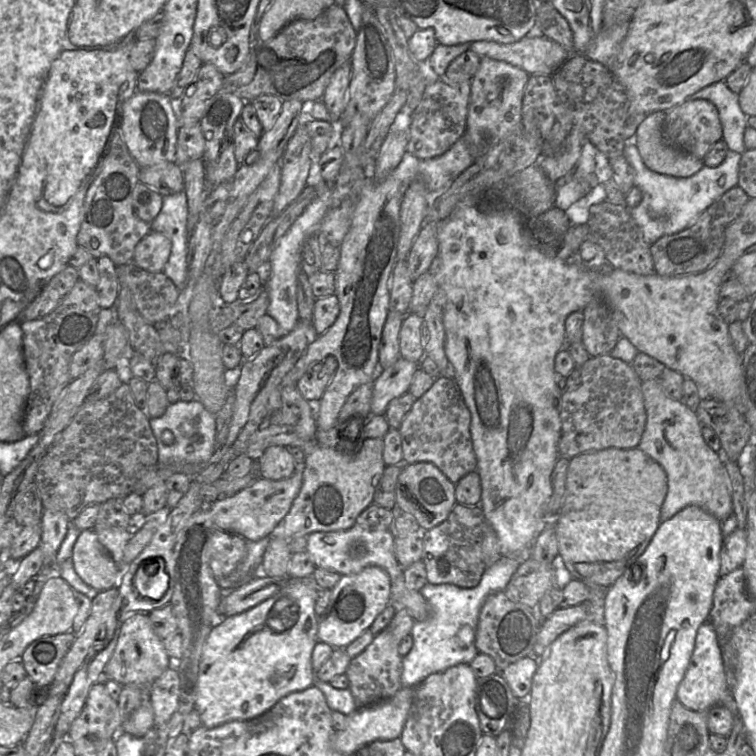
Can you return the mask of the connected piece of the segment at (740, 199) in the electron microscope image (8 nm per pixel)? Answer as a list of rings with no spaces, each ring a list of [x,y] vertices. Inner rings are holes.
[[[732,187],[706,208],[691,226],[678,233],[662,236],[650,245],[654,273],[663,277],[675,277],[707,270],[723,251],[726,228],[742,213],[749,199],[741,187]]]

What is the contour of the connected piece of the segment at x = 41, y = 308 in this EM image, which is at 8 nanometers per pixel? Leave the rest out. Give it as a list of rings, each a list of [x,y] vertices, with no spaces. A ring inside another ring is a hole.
[[[71,265],[66,266],[42,288],[39,295],[20,314],[17,321],[20,323],[36,320],[51,313],[79,280],[78,269]]]

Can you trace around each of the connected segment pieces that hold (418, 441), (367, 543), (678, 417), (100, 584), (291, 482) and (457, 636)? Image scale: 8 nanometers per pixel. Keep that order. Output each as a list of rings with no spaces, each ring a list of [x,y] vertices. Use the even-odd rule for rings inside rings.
[[[450,374],[436,378],[431,388],[417,398],[398,431],[402,439],[403,464],[433,463],[452,483],[476,471],[477,458],[470,432],[471,413]]]
[[[355,524],[348,530],[331,532],[313,532],[307,536],[307,552],[311,555],[316,568],[331,570],[342,575],[356,574],[368,566],[384,569],[391,581],[391,604],[398,606],[400,590],[405,586],[403,570],[394,551],[394,539],[391,530],[368,531]]]
[[[642,381],[641,390],[647,419],[638,448],[660,464],[668,482],[660,524],[690,505],[703,508],[723,522],[733,514],[731,480],[724,465],[727,459],[722,452],[713,451],[705,442],[703,425],[695,410],[681,400],[670,398],[655,381]]]
[[[94,530],[80,532],[73,548],[72,560],[74,569],[86,585],[100,592],[117,587],[121,577],[119,566]]]
[[[299,463],[293,475],[283,480],[270,480],[259,476],[235,495],[217,499],[205,508],[209,508],[218,528],[251,541],[261,540],[271,535],[289,512],[301,489],[303,470],[304,463]]]
[[[502,557],[496,563],[488,566],[481,578],[480,583],[474,588],[460,588],[454,584],[431,584],[427,582],[419,592],[427,600],[431,608],[431,615],[425,621],[415,621],[411,630],[413,646],[410,652],[403,656],[403,671],[401,682],[403,687],[415,687],[429,675],[445,671],[458,664],[470,664],[479,653],[475,647],[475,633],[480,610],[487,597],[493,593],[505,591],[513,574],[522,563],[518,557]]]

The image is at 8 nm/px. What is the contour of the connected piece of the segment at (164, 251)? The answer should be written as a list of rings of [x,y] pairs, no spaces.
[[[150,232],[136,246],[133,262],[149,272],[163,272],[172,242],[162,233]]]

